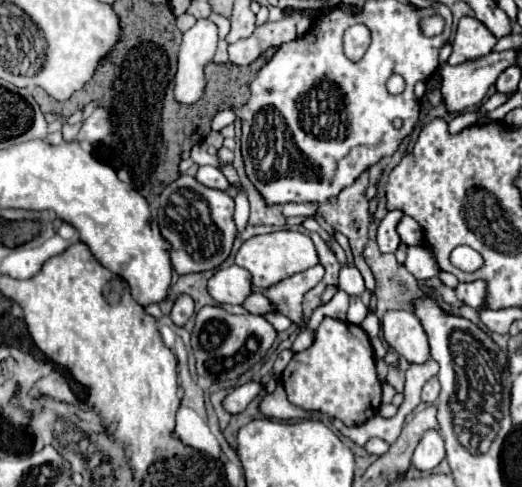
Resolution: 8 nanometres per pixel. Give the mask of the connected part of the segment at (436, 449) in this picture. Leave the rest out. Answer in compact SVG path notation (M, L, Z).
M432 429L432 431L426 431L422 441L418 443L414 457L412 457L412 465L420 471L432 471L444 457L446 457L444 441L440 433Z

